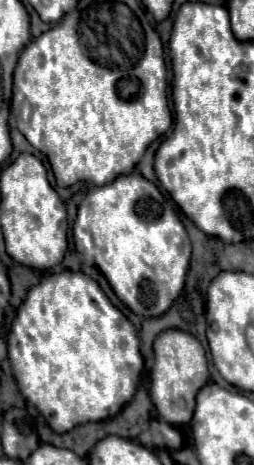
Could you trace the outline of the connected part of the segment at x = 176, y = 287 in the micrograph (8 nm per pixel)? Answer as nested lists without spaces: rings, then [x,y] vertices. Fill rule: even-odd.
[[[140,174],[118,176],[110,184],[90,190],[80,204],[73,226],[76,250],[87,264],[96,266],[110,282],[116,296],[138,316],[162,316],[184,288],[190,264],[190,240],[162,192]]]

